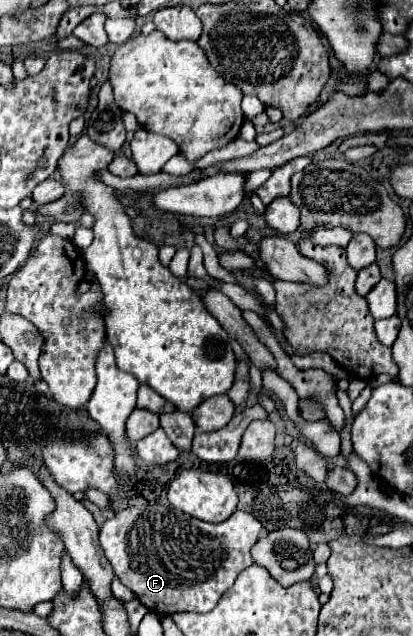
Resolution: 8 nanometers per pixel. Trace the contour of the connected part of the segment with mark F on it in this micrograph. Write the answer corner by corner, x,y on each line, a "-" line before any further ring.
132,506
116,512
100,528
100,546
120,582
156,614
210,612
232,588
238,574
252,564
250,548
262,524
248,512
236,510
228,520
210,524
172,506

